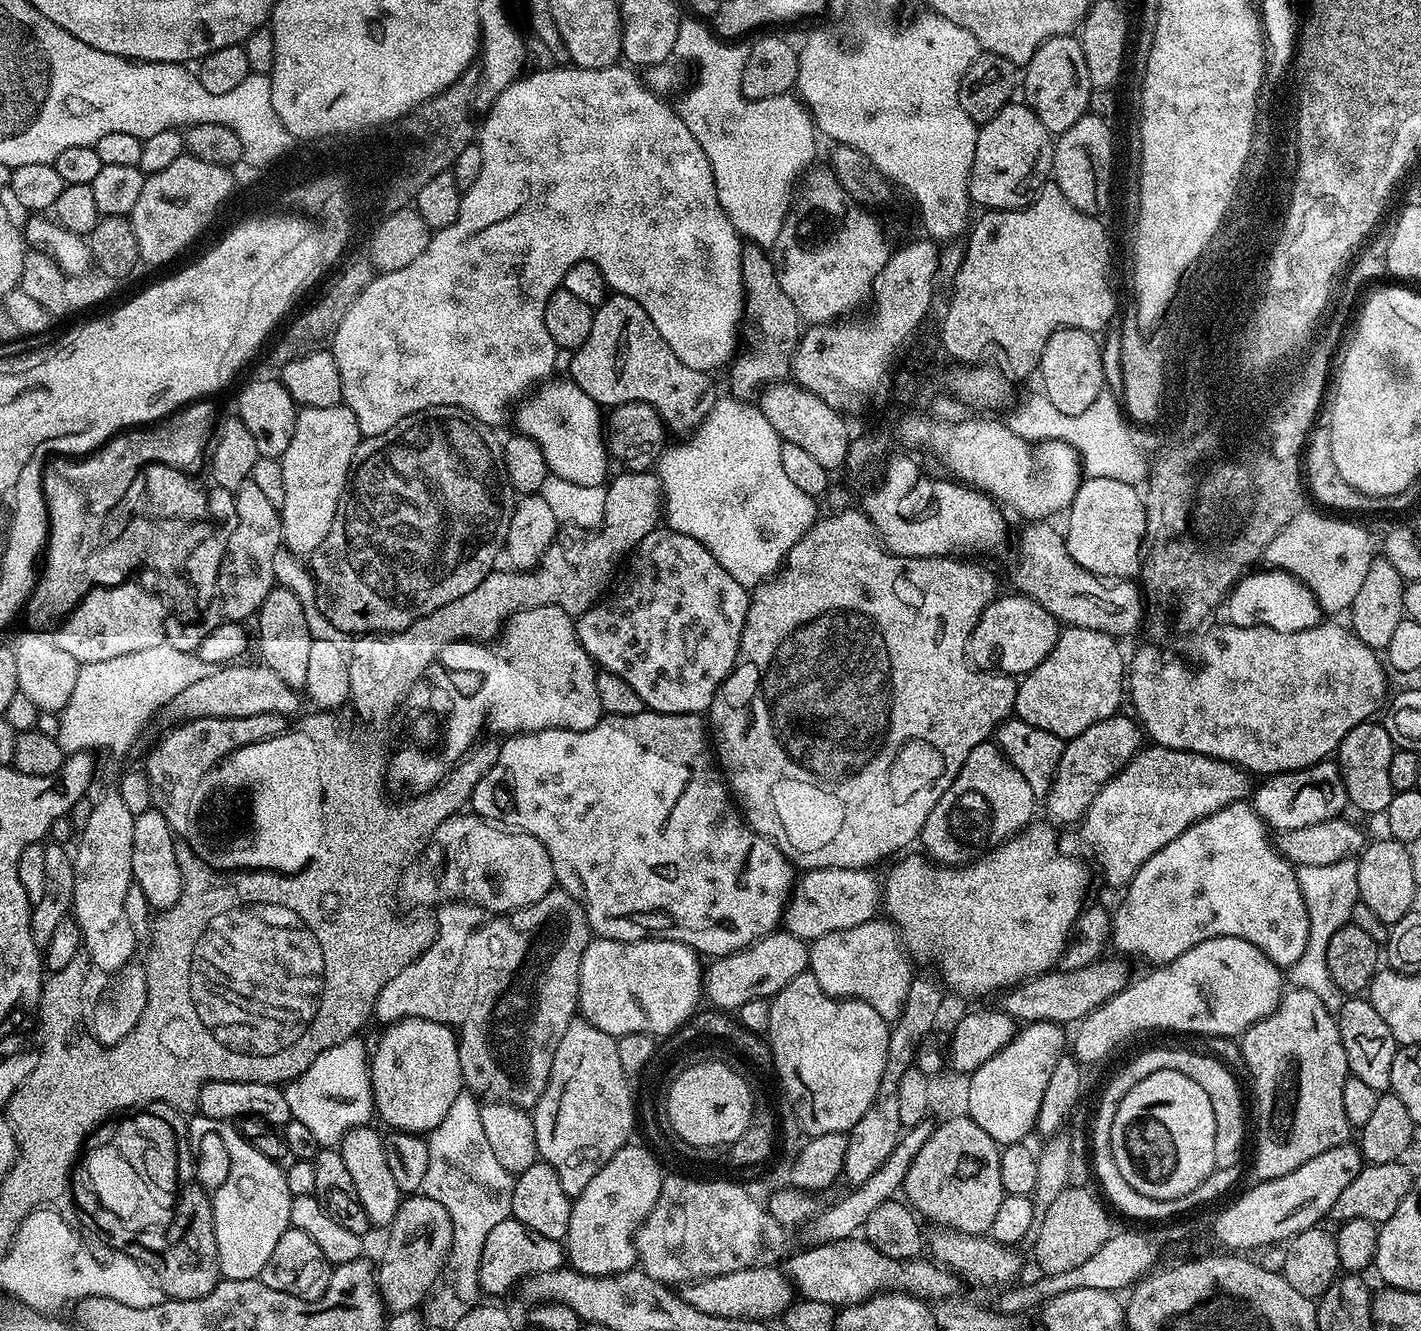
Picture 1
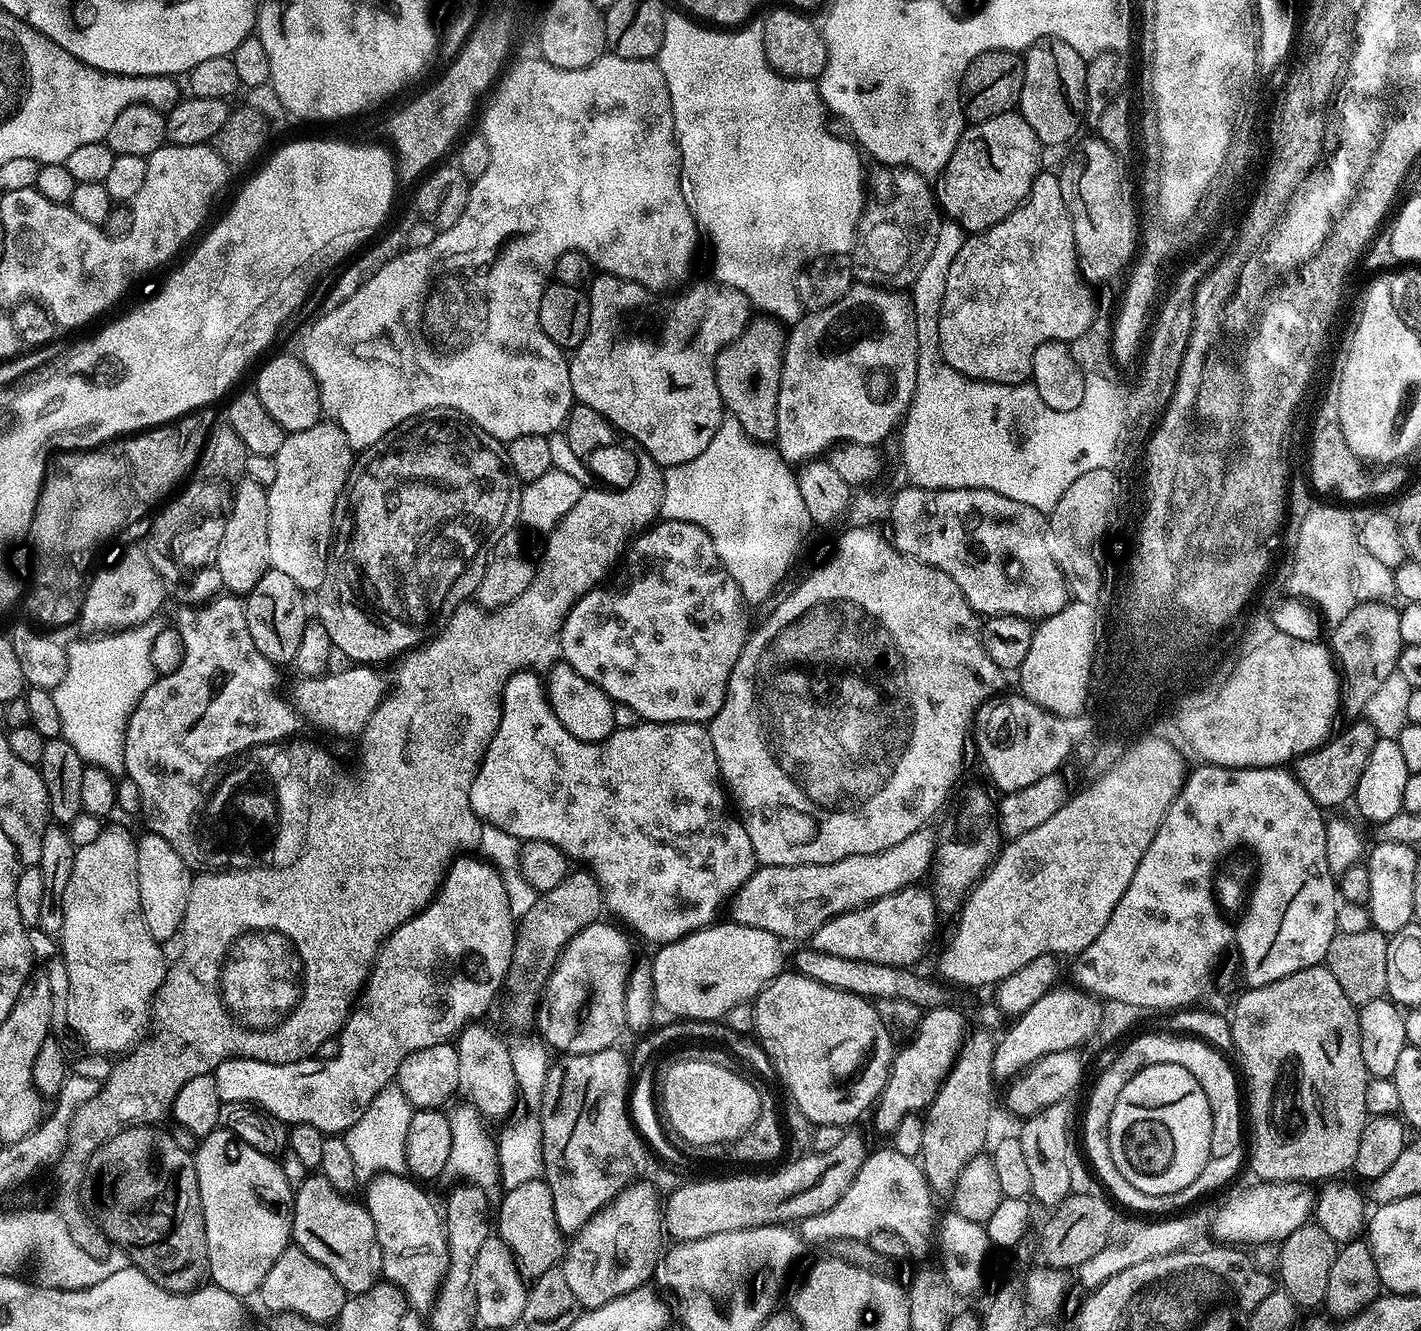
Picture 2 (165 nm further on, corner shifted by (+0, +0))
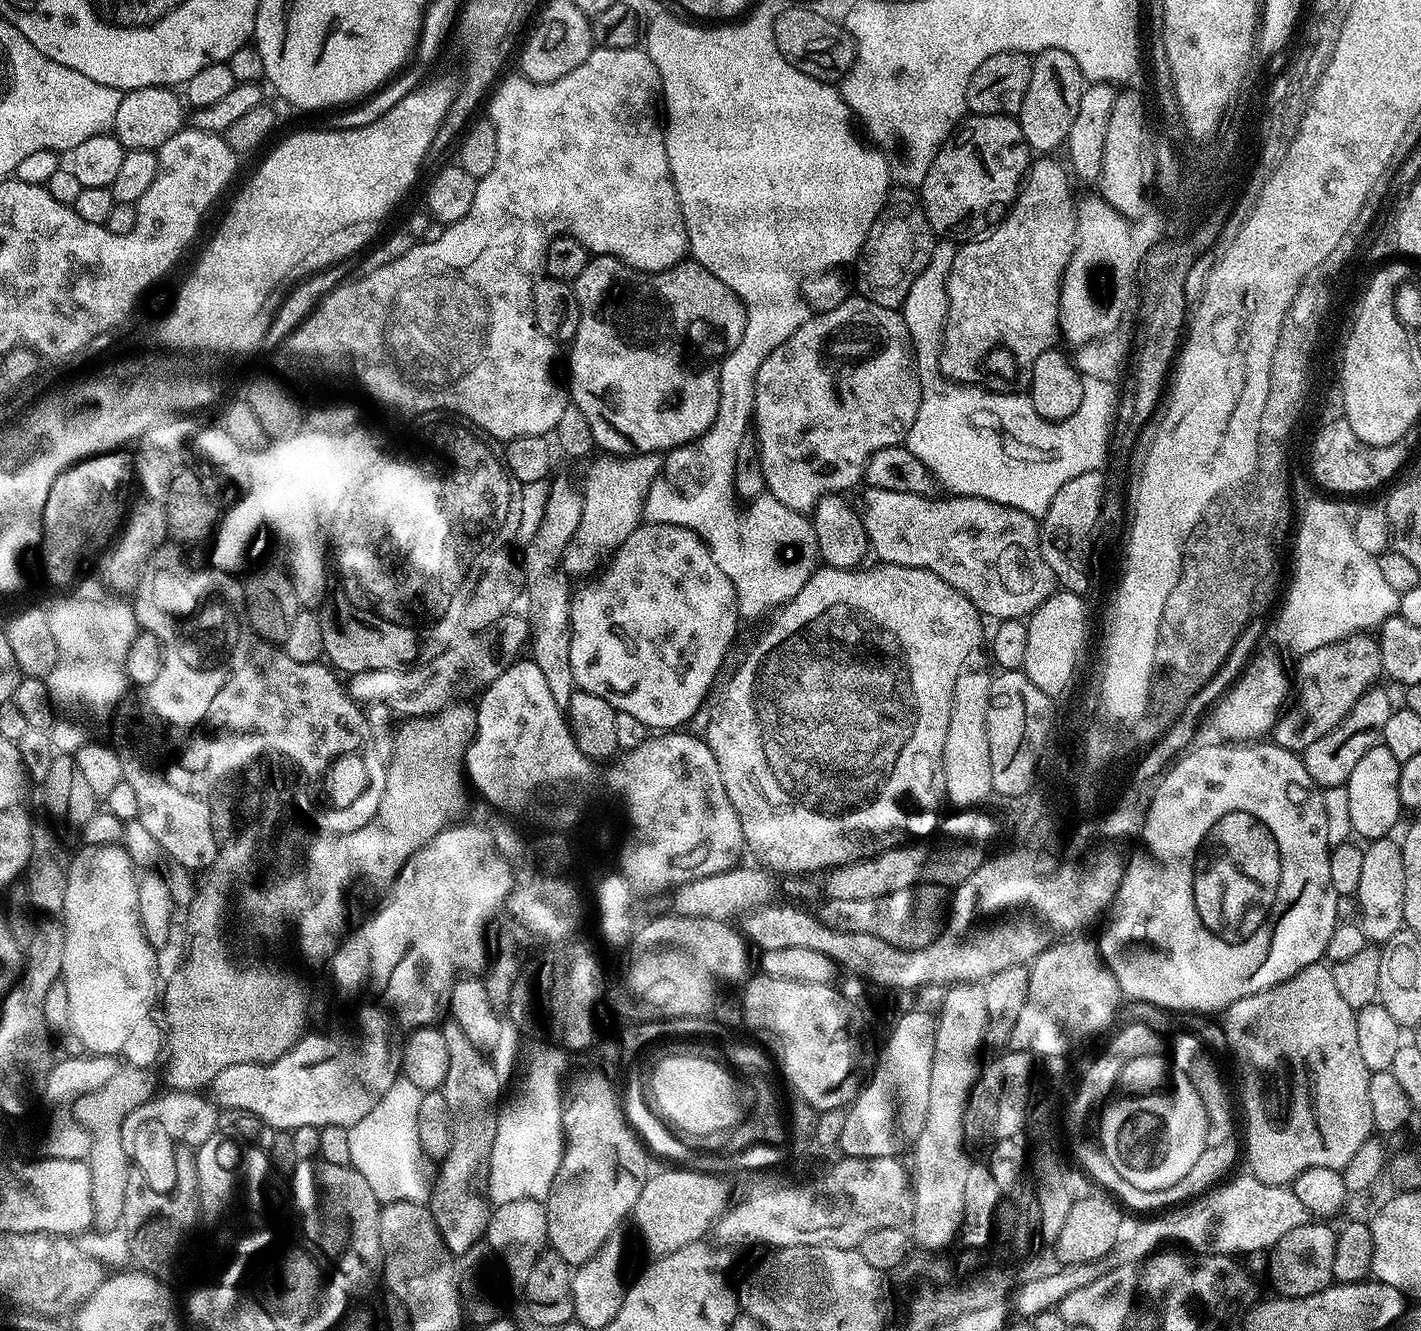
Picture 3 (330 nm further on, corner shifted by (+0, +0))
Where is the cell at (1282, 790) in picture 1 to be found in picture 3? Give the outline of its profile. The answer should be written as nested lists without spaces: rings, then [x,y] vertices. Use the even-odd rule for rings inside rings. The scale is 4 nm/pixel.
[[[1373,686],[1365,690],[1358,698],[1358,702],[1354,702],[1350,714],[1346,714],[1346,718],[1342,718],[1342,722],[1338,722],[1338,726],[1334,726],[1330,734],[1322,734],[1322,738],[1318,738],[1314,746],[1310,746],[1302,753],[1302,759],[1310,778],[1314,778],[1314,782],[1320,785],[1321,789],[1347,785],[1358,758],[1362,758],[1366,750],[1381,743],[1386,718],[1390,718],[1394,703],[1392,704],[1391,698],[1388,697],[1387,690],[1380,687]]]

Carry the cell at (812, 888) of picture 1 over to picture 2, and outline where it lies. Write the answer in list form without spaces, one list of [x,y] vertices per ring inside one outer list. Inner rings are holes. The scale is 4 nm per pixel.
[[[925,826],[910,834],[910,838],[902,838],[898,846],[890,846],[878,854],[854,854],[850,858],[842,858],[829,864],[799,864],[798,866],[757,867],[750,879],[742,885],[730,901],[731,919],[737,924],[754,926],[762,930],[770,930],[770,934],[780,937],[781,941],[807,941],[818,926],[830,922],[830,918],[853,912],[856,908],[864,908],[883,896],[894,894],[898,890],[915,885],[925,879],[934,859],[936,840],[932,838],[931,827]]]

